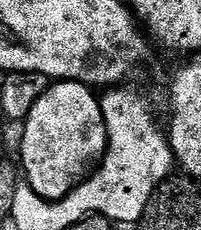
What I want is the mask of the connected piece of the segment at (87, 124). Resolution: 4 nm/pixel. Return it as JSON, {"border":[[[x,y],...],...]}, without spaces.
{"border":[[[76,80],[53,83],[23,121],[19,160],[22,176],[34,194],[43,200],[65,200],[91,177],[108,151],[108,131],[100,109],[100,96],[92,92],[95,91],[89,85],[79,84]]]}

